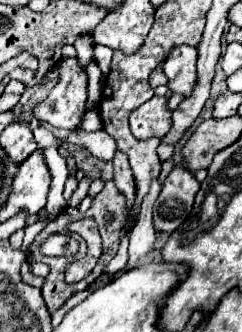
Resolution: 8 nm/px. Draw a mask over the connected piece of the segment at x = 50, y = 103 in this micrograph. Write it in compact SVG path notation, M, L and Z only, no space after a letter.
M63 58L57 64L59 82L45 102L35 106L33 116L57 128L77 130L85 114L87 102L87 72L77 58Z

